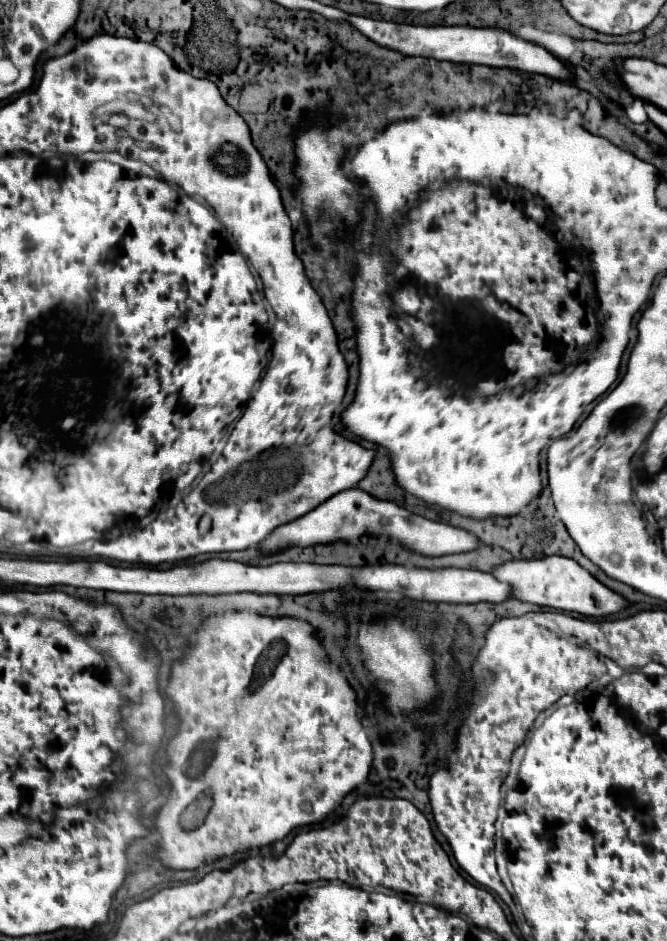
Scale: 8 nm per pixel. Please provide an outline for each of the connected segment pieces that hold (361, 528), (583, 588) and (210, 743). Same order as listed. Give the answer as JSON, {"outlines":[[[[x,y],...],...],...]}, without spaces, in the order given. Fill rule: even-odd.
{"outlines":[[[[359,488],[335,494],[329,502],[323,502],[315,512],[309,512],[307,516],[293,520],[291,524],[285,524],[283,528],[277,528],[261,546],[261,552],[273,554],[289,546],[315,546],[315,544],[331,544],[335,540],[357,540],[365,534],[371,536],[391,536],[403,542],[403,546],[425,554],[425,556],[443,556],[443,554],[457,554],[457,552],[471,552],[477,550],[481,540],[467,530],[455,528],[451,524],[433,522],[423,516],[417,516],[395,502],[379,500]]],[[[547,556],[543,560],[513,560],[513,562],[505,562],[497,566],[493,572],[495,576],[499,576],[499,580],[507,580],[515,588],[513,598],[523,602],[551,606],[555,610],[577,612],[583,616],[593,616],[593,618],[617,614],[629,606],[629,602],[623,596],[609,590],[601,582],[597,582],[585,568],[581,568],[571,558]]],[[[229,612],[223,616],[213,616],[205,622],[205,628],[197,632],[197,644],[193,644],[185,652],[185,660],[173,664],[173,672],[170,673],[167,684],[167,694],[171,700],[177,704],[179,718],[183,720],[179,726],[179,736],[173,738],[169,746],[169,766],[165,768],[165,774],[173,786],[173,798],[159,810],[155,826],[159,830],[159,850],[157,858],[167,866],[167,868],[177,868],[177,870],[197,870],[203,862],[211,862],[221,856],[231,856],[243,848],[253,848],[253,846],[267,846],[275,840],[285,838],[293,828],[321,822],[327,818],[339,804],[341,800],[359,784],[365,782],[369,770],[371,770],[371,760],[373,760],[373,748],[367,738],[367,732],[357,716],[357,704],[355,704],[355,692],[347,684],[347,680],[341,676],[339,670],[335,670],[321,644],[315,638],[315,628],[307,624],[305,620],[271,620],[263,616],[251,616],[251,612]],[[209,790],[213,794],[213,808],[209,810],[209,820],[205,820],[199,828],[195,830],[185,830],[181,826],[181,814],[183,810],[201,794]]]]}

